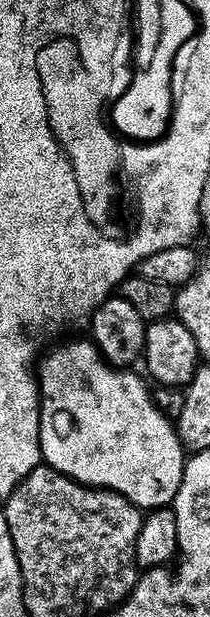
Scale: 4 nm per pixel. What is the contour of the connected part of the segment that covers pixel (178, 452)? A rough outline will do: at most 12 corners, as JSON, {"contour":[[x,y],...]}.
{"contour":[[84,338],[38,362],[43,465],[171,507],[186,451]]}

